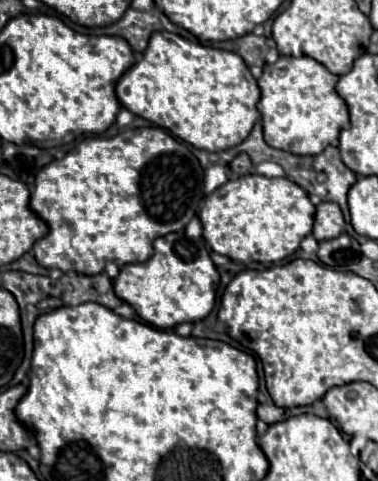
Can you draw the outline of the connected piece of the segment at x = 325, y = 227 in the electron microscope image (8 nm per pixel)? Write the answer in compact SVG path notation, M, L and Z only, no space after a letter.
M320 203L316 207L316 221L312 235L318 241L334 239L344 231L344 215L336 203Z

